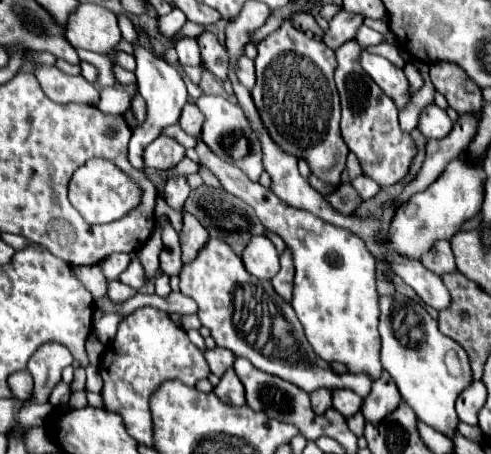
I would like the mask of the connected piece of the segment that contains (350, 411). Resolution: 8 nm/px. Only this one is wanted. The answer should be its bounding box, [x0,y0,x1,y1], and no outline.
[333,388,363,418]

